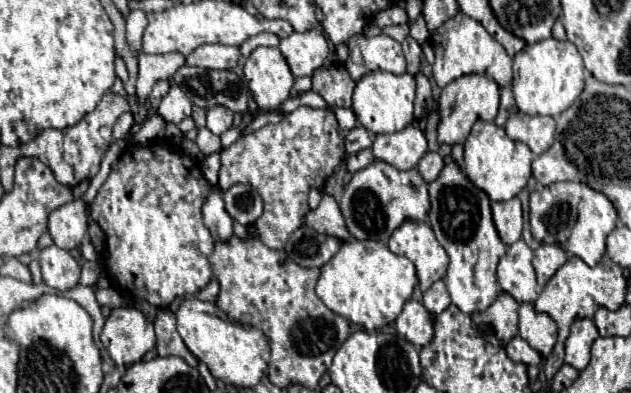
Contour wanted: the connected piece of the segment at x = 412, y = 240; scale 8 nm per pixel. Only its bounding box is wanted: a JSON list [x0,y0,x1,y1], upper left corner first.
[388,220,446,292]

